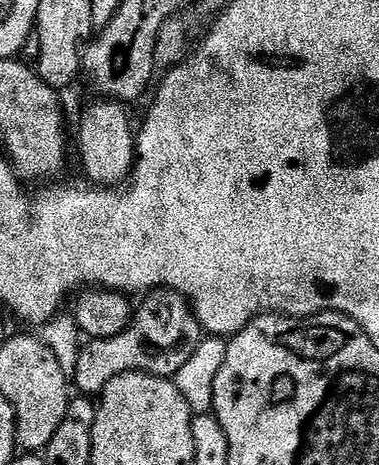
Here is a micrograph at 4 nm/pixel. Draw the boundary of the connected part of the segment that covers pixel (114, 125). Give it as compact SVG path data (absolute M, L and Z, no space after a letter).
M100 100L93 102L81 114L81 127L77 130L77 142L81 145L81 162L85 165L85 174L90 183L100 184L105 188L113 188L124 183L133 173L133 164L137 160L137 140L135 122L129 119L124 105L116 100Z

